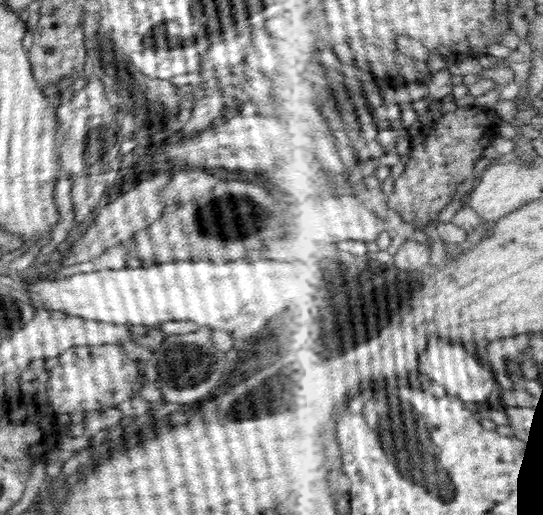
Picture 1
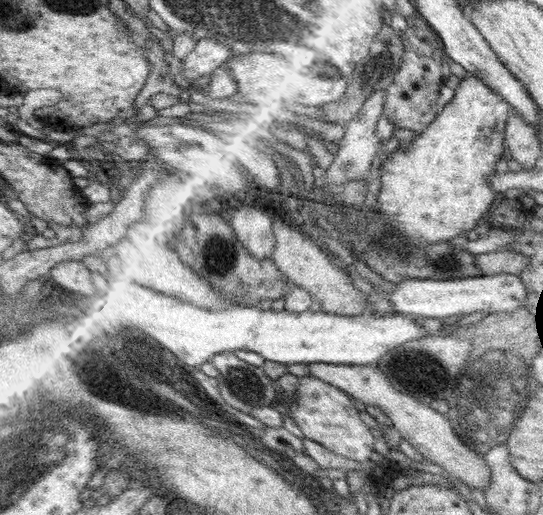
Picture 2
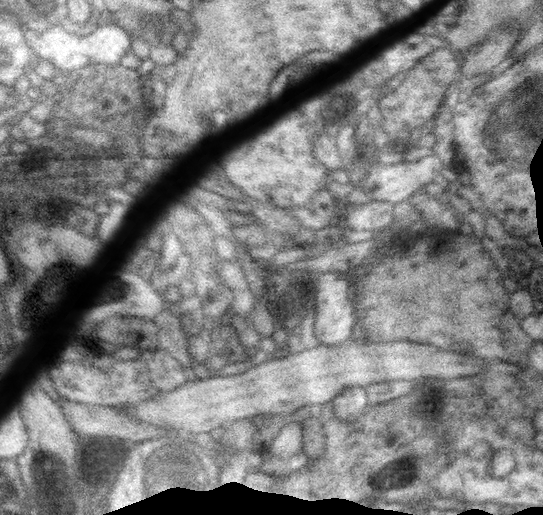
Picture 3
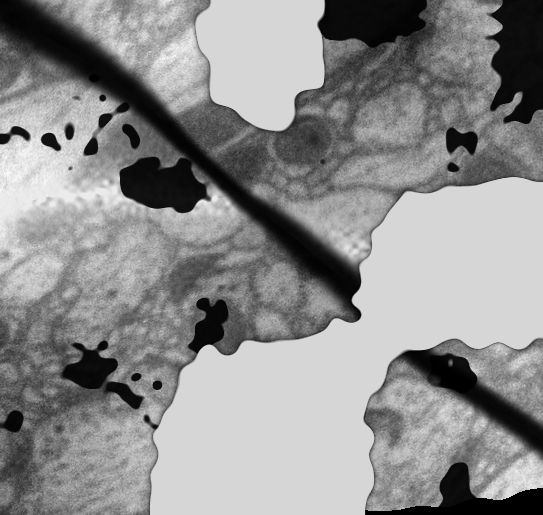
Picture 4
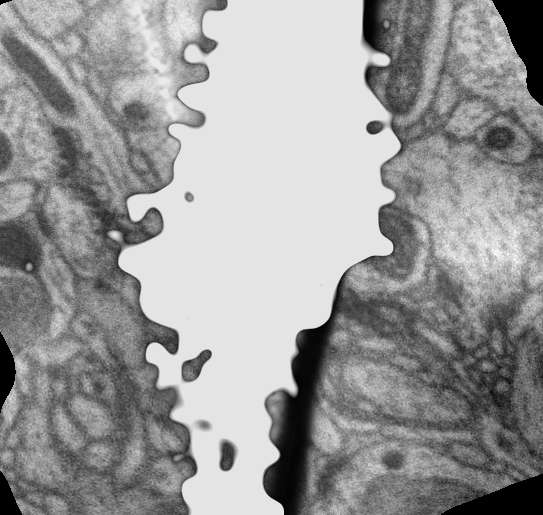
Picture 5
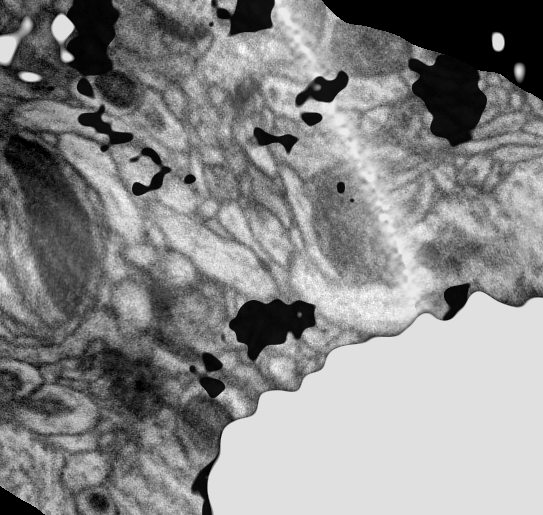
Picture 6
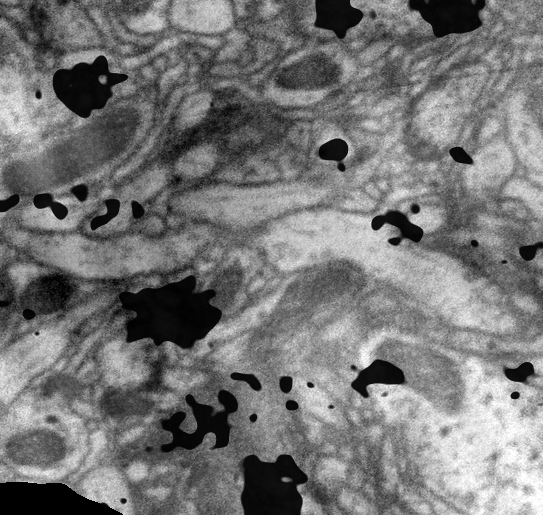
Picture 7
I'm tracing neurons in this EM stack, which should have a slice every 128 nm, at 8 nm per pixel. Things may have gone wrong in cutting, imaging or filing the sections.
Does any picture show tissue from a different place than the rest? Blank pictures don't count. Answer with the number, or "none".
none

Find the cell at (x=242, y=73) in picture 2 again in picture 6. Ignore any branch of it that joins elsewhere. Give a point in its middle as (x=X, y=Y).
(x=57, y=409)

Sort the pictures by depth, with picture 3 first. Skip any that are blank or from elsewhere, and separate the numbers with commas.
3, 5, 6, 7, 2, 1, 4

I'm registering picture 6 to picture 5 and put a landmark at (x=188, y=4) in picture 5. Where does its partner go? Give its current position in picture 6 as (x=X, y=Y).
(x=23, y=112)

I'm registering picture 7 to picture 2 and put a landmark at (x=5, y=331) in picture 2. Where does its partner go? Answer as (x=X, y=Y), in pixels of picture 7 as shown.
(x=496, y=280)

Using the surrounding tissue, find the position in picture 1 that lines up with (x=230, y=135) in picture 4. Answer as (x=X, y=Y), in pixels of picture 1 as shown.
(x=272, y=372)

